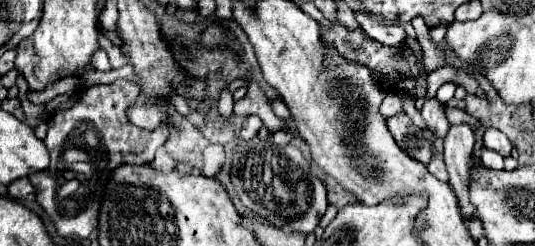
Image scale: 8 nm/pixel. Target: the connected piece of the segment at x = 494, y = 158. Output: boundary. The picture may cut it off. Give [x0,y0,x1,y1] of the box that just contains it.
[481,147,505,171]

